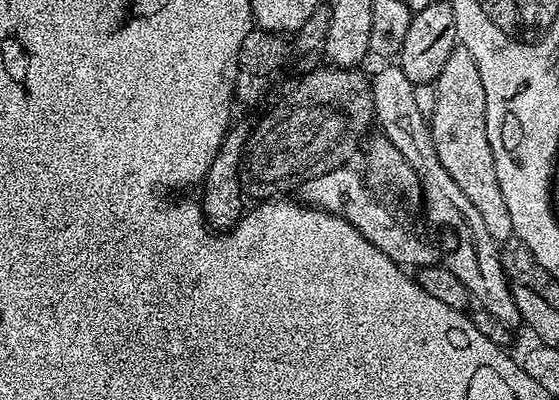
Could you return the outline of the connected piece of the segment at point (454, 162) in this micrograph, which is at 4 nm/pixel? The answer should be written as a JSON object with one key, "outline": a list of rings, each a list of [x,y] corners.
{"outline":[[[456,45],[433,85],[435,101],[429,119],[433,148],[437,148],[437,156],[445,172],[453,176],[457,188],[461,188],[473,208],[481,212],[481,220],[489,236],[493,236],[497,244],[503,244],[507,237],[512,237],[513,231],[509,208],[505,208],[505,198],[497,184],[497,170],[493,168],[493,148],[489,148],[485,128],[485,87],[481,85],[481,72],[477,72],[477,60],[473,60],[473,55],[464,46]]]}

